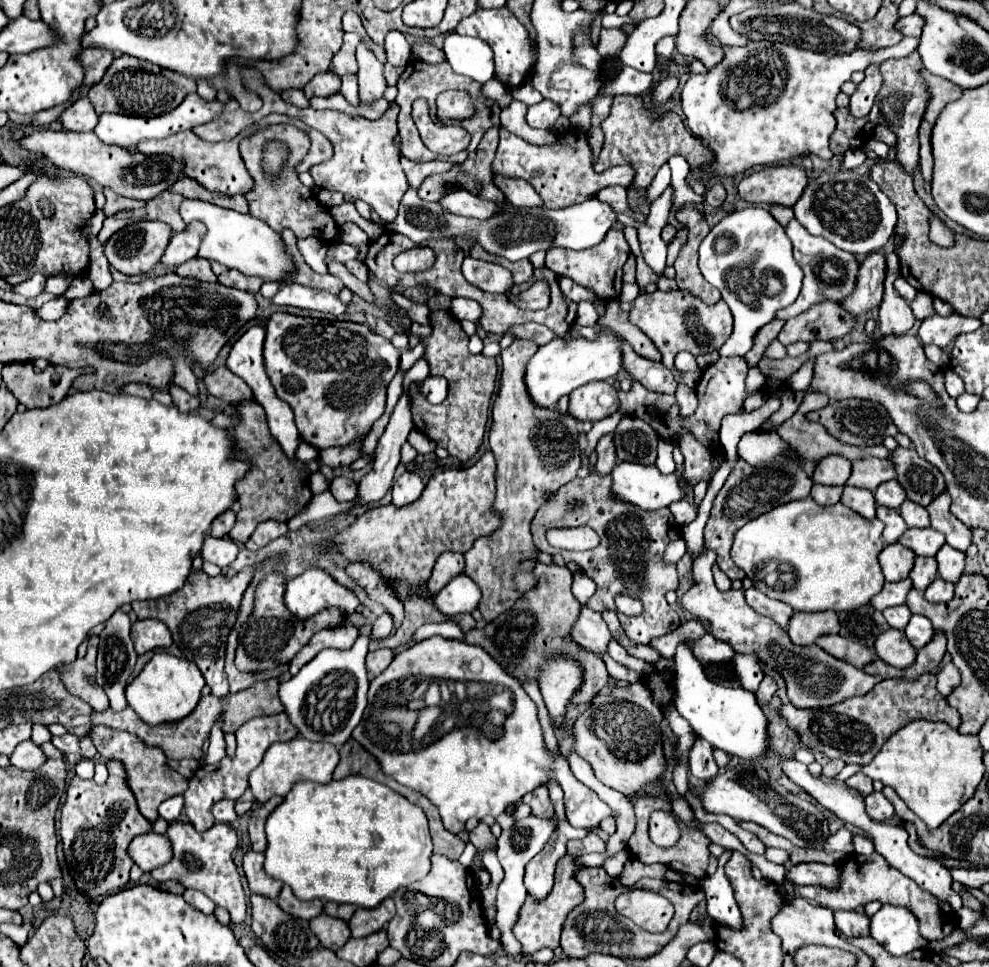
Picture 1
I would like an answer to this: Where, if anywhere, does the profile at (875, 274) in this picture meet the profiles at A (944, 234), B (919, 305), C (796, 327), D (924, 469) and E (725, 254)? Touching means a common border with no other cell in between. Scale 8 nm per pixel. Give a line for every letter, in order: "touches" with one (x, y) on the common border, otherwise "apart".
A: apart
B: apart
C: touches (847, 311)
D: apart
E: apart

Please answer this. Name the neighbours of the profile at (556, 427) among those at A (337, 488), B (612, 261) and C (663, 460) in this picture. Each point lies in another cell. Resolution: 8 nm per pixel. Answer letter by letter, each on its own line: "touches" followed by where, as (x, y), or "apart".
A: apart
B: apart
C: apart

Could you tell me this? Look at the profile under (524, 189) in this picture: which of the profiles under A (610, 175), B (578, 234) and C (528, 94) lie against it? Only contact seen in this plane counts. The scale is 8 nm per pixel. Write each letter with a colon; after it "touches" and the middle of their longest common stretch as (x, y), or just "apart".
A: touches (526, 181)
B: touches (524, 206)
C: apart

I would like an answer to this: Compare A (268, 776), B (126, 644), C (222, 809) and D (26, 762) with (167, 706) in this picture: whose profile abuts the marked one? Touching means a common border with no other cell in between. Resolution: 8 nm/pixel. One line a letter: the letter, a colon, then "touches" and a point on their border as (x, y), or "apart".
A: apart
B: touches (125, 695)
C: apart
D: apart

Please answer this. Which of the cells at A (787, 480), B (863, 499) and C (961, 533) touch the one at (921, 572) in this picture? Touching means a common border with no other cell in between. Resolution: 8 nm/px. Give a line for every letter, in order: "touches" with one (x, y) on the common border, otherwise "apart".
A: apart
B: apart
C: apart

